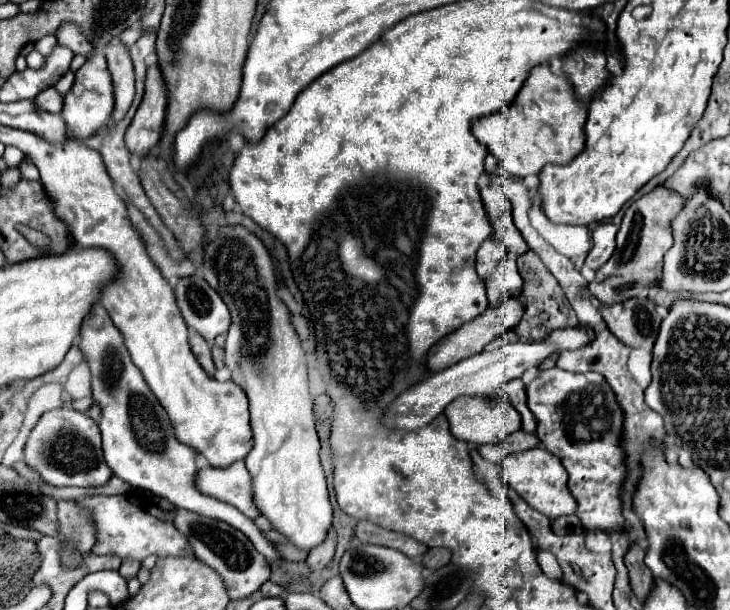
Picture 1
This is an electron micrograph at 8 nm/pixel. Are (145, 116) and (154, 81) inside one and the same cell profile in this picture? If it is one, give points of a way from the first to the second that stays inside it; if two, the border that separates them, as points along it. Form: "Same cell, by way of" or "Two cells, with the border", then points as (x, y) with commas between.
Same cell, by way of (150, 99)

